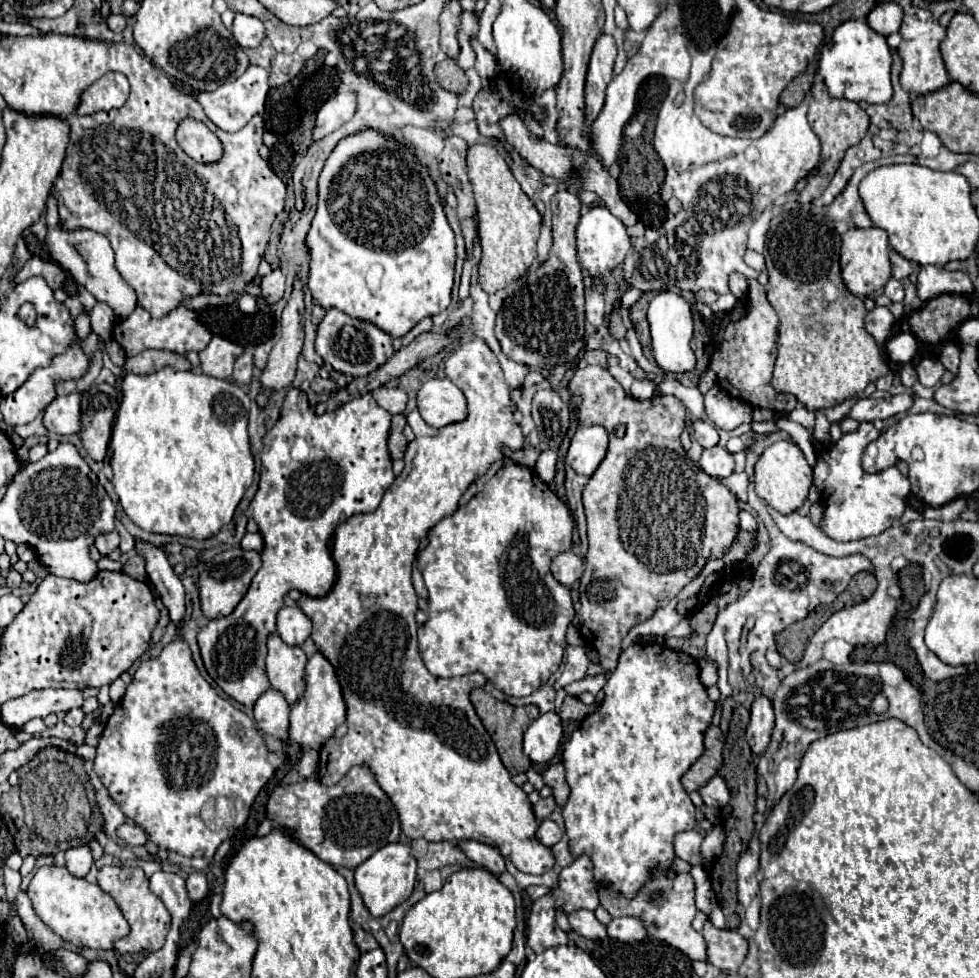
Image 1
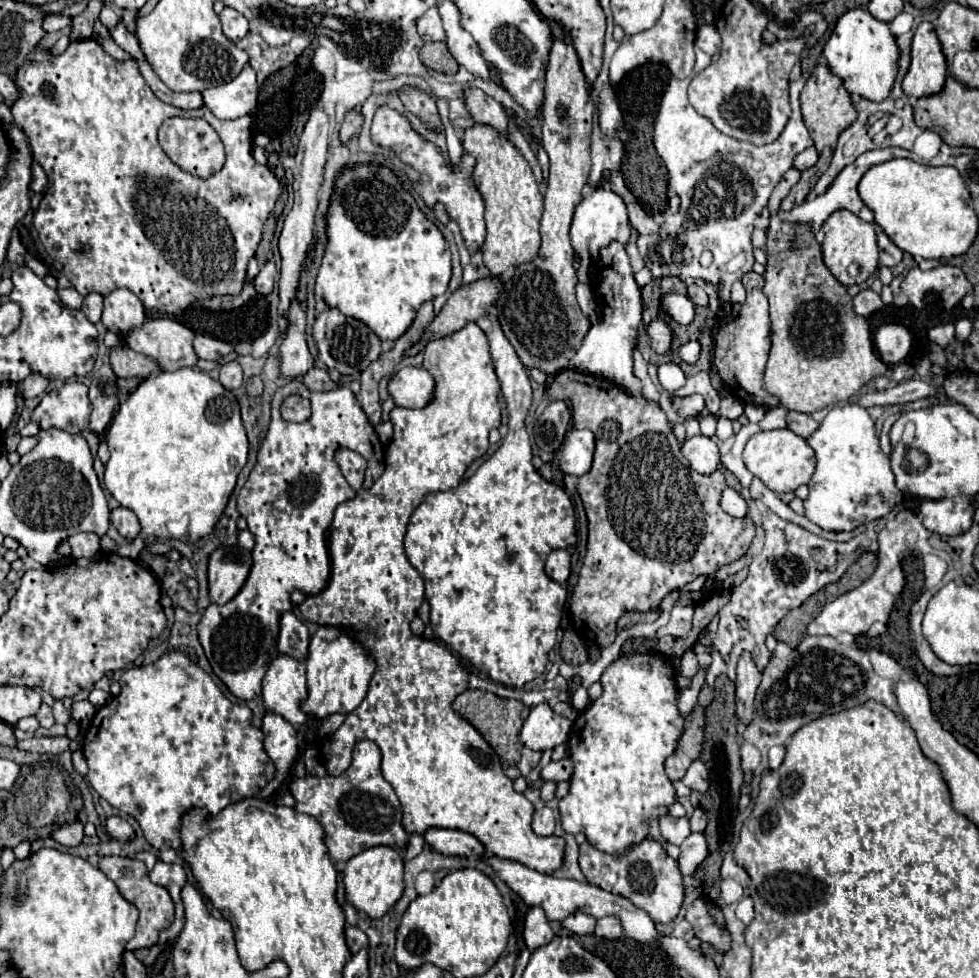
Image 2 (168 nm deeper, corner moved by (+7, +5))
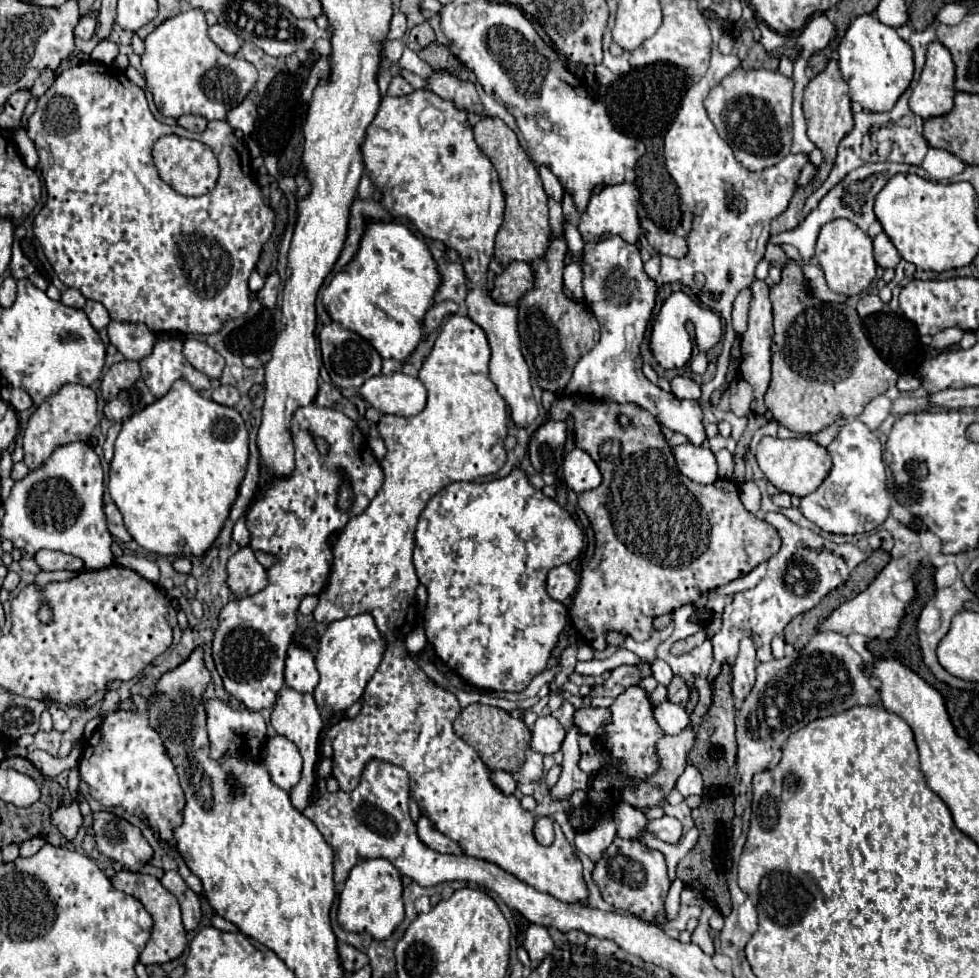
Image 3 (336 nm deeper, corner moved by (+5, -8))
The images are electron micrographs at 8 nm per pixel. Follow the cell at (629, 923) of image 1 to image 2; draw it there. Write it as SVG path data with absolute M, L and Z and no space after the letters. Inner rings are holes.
M605 916L605 918L599 918L599 920L597 920L595 934L601 936L601 938L609 938L609 940L621 938L621 936L623 936L621 920L617 920L617 916Z

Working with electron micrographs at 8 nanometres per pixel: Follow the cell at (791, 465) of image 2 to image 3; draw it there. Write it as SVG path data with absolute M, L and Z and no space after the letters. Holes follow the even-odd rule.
M763 437L759 447L755 449L757 463L765 477L779 489L789 495L805 497L813 493L827 473L831 471L831 457L825 447L815 443L813 439L779 439L779 437Z

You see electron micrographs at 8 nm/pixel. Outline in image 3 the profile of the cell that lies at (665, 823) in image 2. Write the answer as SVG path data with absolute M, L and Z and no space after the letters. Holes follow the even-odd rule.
M663 815L661 819L653 819L647 823L647 831L653 833L657 839L667 841L667 843L679 843L681 835L683 835L683 827L675 817Z

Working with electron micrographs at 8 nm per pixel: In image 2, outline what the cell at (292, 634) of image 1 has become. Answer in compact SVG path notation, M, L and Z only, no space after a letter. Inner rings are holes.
M283 612L279 620L279 652L305 660L309 648L309 630L295 612Z

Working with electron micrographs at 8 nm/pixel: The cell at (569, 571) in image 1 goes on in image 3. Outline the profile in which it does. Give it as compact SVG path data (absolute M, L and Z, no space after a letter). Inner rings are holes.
M569 565L553 567L547 575L547 593L555 601L565 601L577 589L577 575L571 571Z

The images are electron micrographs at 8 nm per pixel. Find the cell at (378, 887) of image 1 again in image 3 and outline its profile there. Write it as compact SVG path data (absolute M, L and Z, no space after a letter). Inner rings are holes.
M365 859L353 867L345 887L339 895L337 921L345 931L369 933L375 941L391 937L393 929L403 921L403 899L401 899L401 875L387 859Z

